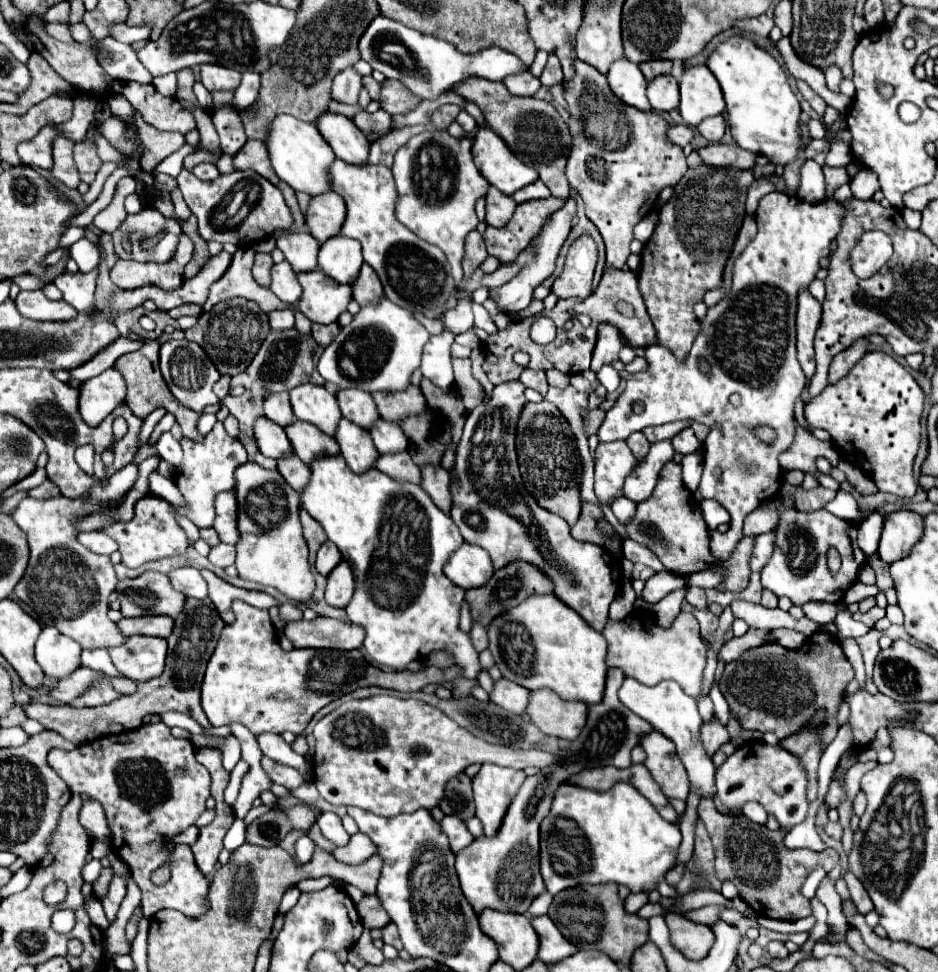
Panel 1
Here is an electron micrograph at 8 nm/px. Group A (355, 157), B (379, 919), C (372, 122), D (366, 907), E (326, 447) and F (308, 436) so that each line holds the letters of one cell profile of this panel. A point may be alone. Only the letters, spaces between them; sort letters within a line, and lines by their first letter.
A
B D
C
E F

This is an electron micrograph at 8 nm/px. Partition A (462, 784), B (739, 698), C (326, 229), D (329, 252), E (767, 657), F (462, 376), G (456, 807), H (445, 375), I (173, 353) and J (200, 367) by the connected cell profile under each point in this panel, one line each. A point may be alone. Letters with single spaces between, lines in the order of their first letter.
A G
B E
C
D
F
H
I J

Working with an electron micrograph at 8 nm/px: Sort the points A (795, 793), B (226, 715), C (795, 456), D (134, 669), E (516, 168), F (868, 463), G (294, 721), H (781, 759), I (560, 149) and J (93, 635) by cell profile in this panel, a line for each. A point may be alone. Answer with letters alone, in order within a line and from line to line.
A H
B G
C
D
E
F
I
J

